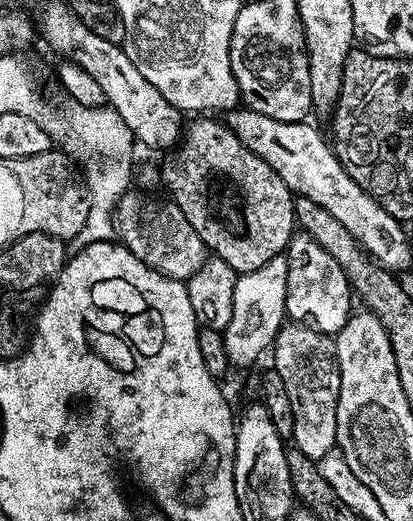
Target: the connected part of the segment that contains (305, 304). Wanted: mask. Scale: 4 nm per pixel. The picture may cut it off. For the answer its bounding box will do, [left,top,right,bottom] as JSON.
[285,232,353,334]

